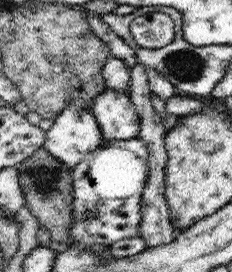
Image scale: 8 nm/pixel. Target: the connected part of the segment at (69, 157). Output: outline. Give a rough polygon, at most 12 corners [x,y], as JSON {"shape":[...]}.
{"shape":[[65,107],[43,146],[72,171],[100,147],[91,110]]}

